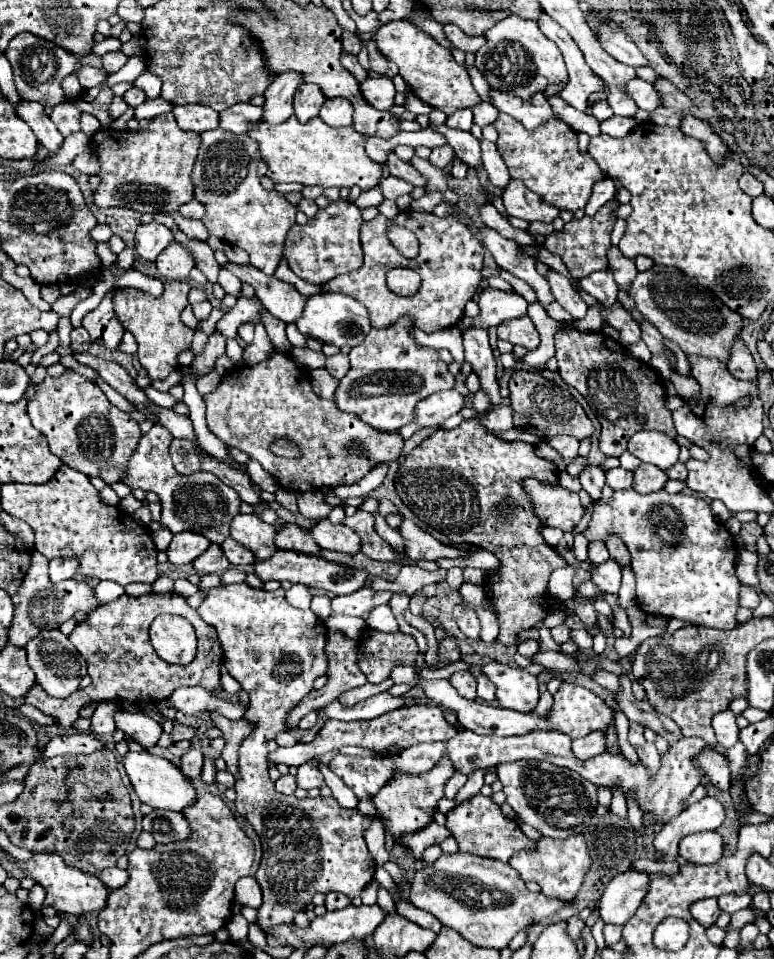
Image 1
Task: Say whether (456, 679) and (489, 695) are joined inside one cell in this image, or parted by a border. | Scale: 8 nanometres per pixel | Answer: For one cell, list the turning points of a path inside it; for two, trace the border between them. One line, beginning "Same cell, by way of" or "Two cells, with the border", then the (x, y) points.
Two cells, with the border (469, 671), (477, 679), (476, 693), (478, 696), (478, 700)

